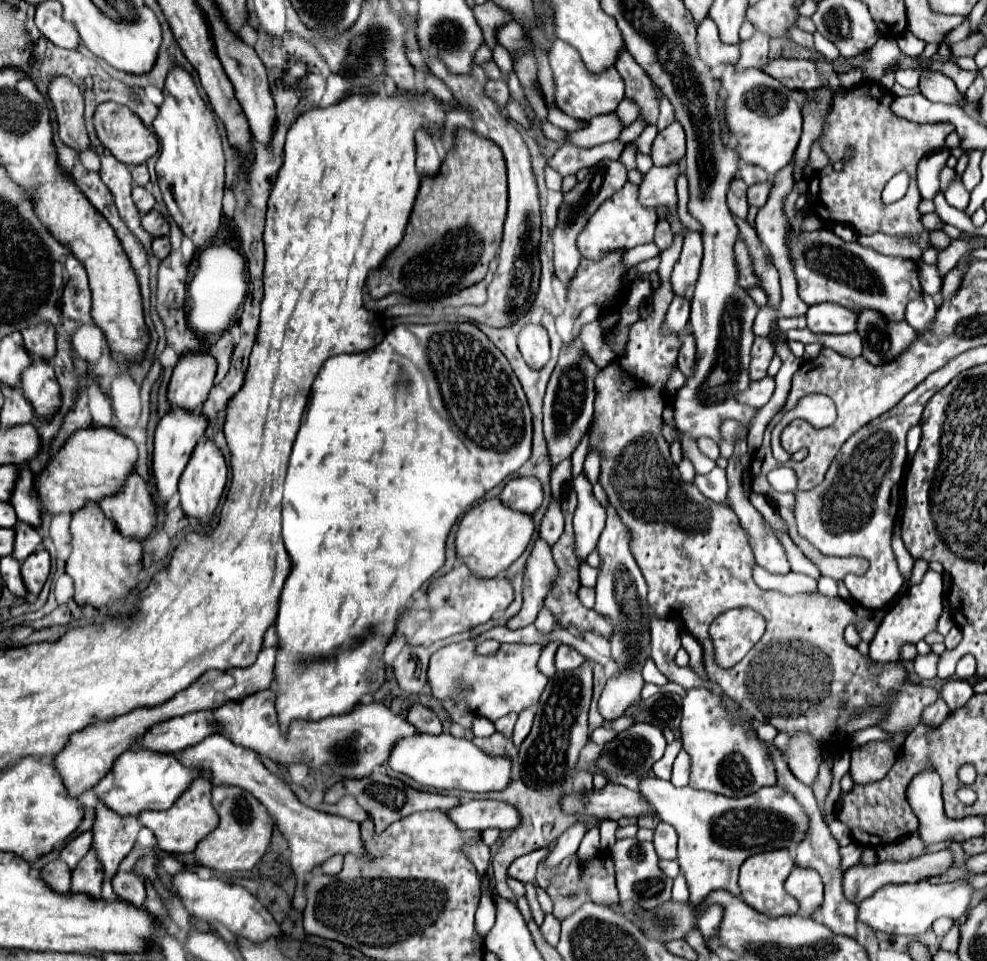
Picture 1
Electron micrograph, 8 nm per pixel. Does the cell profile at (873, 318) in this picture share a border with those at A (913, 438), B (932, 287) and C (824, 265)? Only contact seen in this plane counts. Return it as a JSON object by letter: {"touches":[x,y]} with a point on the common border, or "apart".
{"A":"apart","B":"apart","C":{"touches":[882,315]}}

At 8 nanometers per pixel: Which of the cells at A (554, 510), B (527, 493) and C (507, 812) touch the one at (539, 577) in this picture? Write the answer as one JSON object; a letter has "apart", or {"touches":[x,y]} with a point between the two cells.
{"A":{"touches":[545,541]},"B":"apart","C":"apart"}

